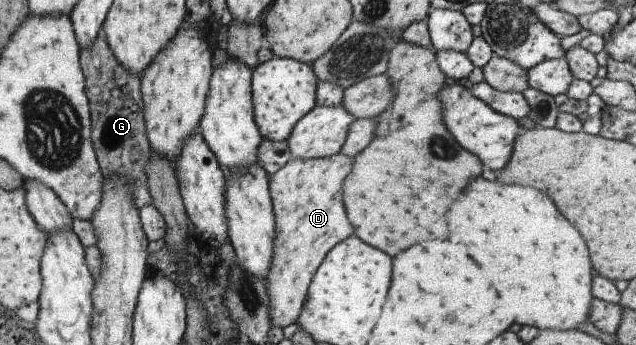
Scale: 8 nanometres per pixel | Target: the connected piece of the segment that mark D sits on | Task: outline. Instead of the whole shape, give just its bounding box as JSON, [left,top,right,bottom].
[265,153,354,326]

